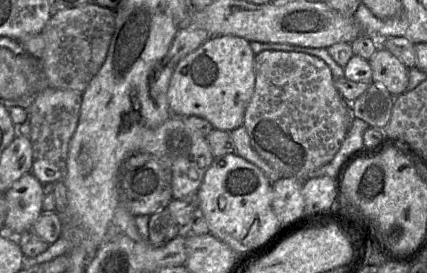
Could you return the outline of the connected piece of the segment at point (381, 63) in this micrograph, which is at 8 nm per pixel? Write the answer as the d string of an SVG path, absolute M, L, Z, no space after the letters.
M379 47L368 61L372 69L372 81L380 83L394 97L407 91L409 68L390 51Z

